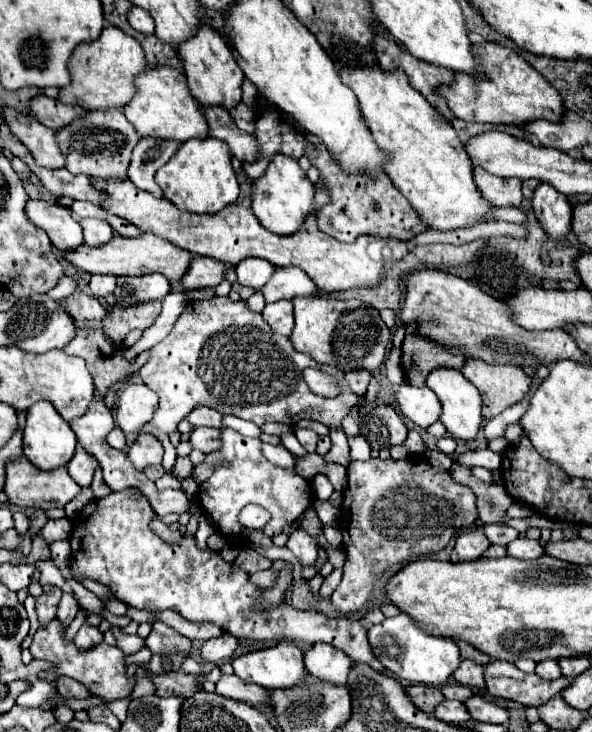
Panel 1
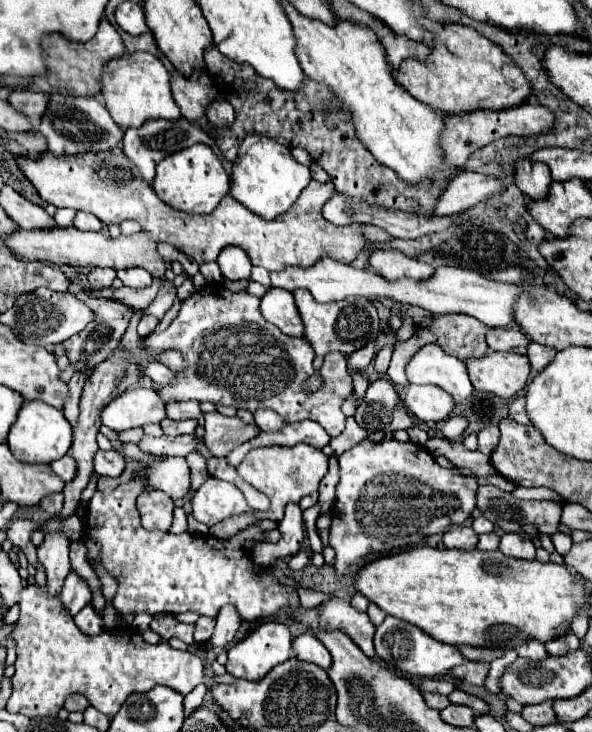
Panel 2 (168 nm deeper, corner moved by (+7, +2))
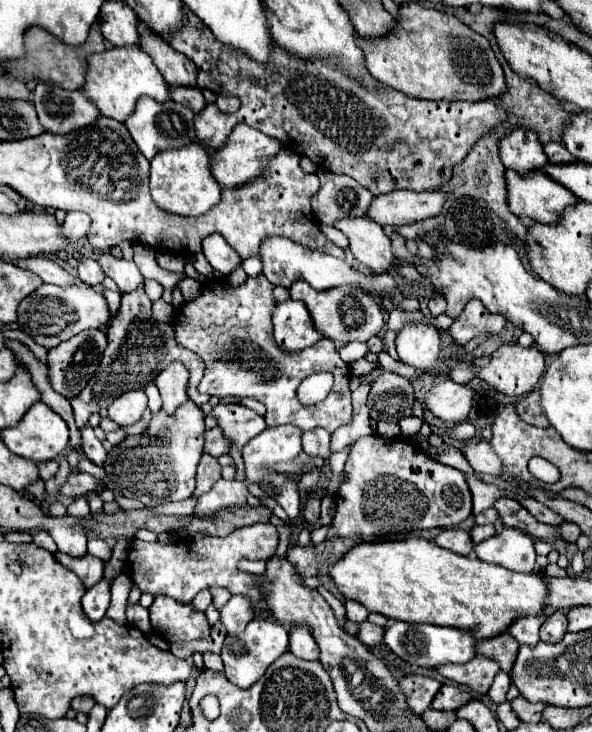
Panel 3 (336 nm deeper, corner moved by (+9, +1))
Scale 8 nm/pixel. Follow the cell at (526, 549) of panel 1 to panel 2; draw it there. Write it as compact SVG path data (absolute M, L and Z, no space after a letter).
M504 534L500 538L500 552L512 558L534 558L536 556L536 548L530 540L530 536L526 534Z

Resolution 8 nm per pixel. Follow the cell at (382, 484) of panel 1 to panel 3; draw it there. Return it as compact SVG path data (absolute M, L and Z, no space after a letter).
M370 435L358 439L352 447L344 471L348 473L348 481L344 481L334 495L336 517L332 521L340 537L364 535L366 541L402 541L404 537L412 537L412 533L420 529L452 529L472 515L472 495L466 483L466 475L432 459L418 445L400 437L386 439L380 435Z

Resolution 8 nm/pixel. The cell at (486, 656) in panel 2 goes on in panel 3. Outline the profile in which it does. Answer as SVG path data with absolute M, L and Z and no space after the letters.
M510 633L508 635L496 635L496 639L480 639L476 643L478 655L484 655L484 657L498 661L504 673L512 671L512 665L514 665L516 655L518 655L518 647L520 645L516 643L516 639L512 639Z

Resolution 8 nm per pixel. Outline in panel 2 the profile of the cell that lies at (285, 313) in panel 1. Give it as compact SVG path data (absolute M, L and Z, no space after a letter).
M270 288L270 292L266 292L260 298L260 312L268 322L278 326L284 334L288 336L302 334L302 320L298 316L298 310L290 292Z

